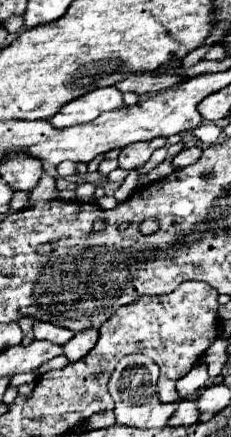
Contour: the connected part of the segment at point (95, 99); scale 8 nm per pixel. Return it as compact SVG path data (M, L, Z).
M102 87L98 91L90 91L82 95L82 99L74 99L54 115L54 119L48 119L52 127L64 129L80 123L88 123L96 119L104 111L114 111L122 107L122 93L116 87Z

